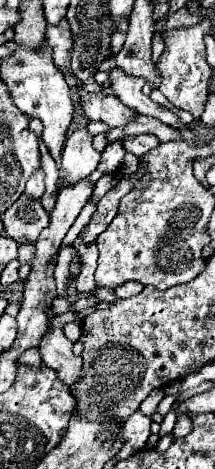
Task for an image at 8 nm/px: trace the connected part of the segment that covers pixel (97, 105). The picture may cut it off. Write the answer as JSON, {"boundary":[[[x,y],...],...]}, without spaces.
{"boundary":[[[79,91],[79,95],[81,95],[81,105],[85,111],[85,117],[91,121],[101,121],[109,127],[125,127],[127,123],[131,123],[139,117],[139,113],[135,109],[117,101],[115,95],[101,95],[101,93],[87,95],[83,91]]]}

